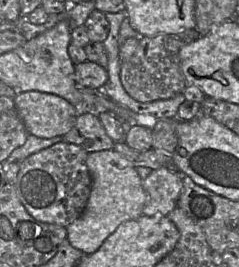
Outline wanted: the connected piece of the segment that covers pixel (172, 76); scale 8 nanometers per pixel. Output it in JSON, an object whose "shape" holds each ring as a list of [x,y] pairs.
{"shape":[[[186,29],[154,37],[143,36],[134,54],[121,63],[120,80],[125,91],[133,99],[142,103],[170,99],[183,93],[187,83],[180,69],[179,53],[183,46],[199,37],[201,35],[196,29]]]}

